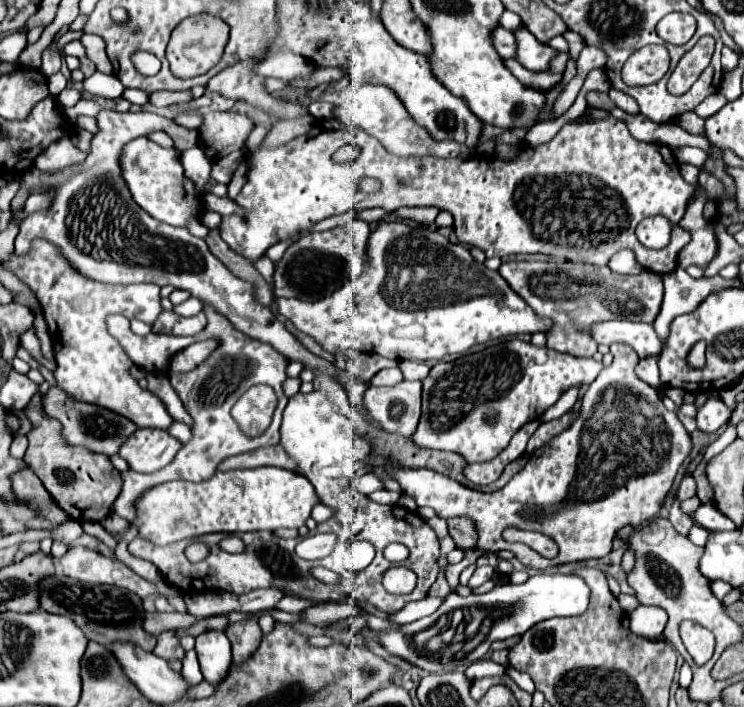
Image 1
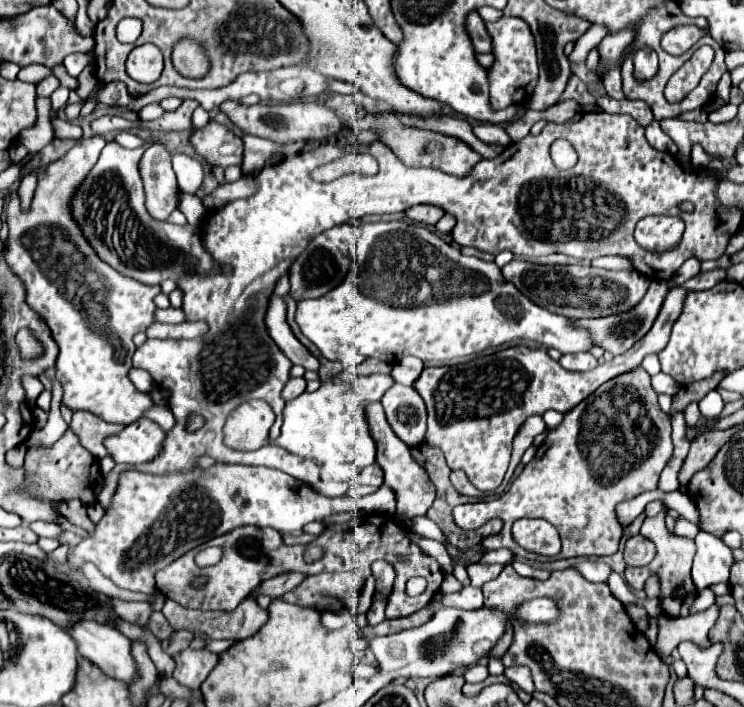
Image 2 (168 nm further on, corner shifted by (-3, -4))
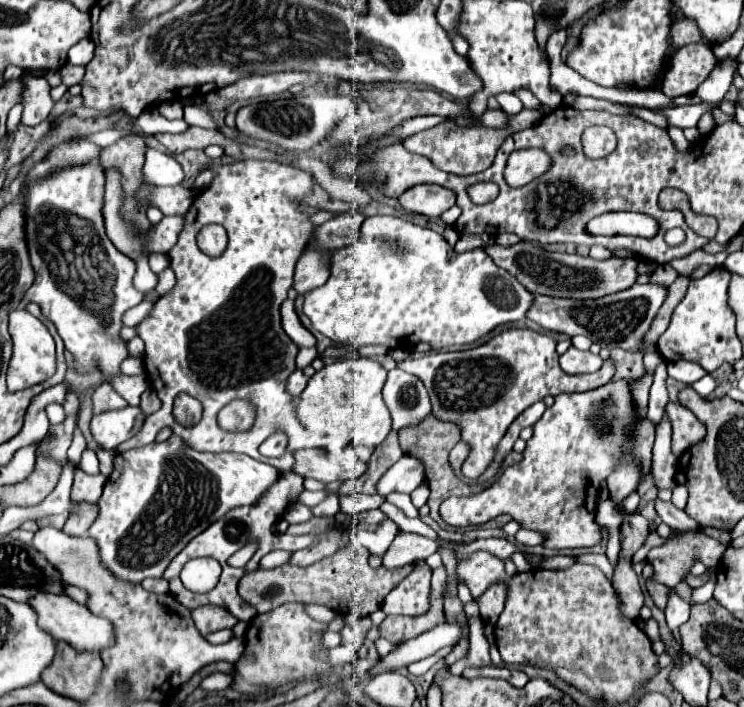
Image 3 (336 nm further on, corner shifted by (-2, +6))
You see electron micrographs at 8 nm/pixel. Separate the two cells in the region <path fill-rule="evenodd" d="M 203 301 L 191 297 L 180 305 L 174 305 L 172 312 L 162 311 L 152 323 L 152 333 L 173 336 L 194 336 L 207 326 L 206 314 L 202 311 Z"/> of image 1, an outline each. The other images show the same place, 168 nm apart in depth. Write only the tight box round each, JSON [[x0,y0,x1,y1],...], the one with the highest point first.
[[172,297,203,317],[151,311,207,336]]

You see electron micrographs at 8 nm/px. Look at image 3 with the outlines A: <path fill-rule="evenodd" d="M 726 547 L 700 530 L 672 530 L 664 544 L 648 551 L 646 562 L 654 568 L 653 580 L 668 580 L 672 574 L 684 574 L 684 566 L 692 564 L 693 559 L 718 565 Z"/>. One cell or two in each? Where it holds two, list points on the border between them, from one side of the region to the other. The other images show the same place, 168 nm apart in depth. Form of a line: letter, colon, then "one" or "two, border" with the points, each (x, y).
A: one

